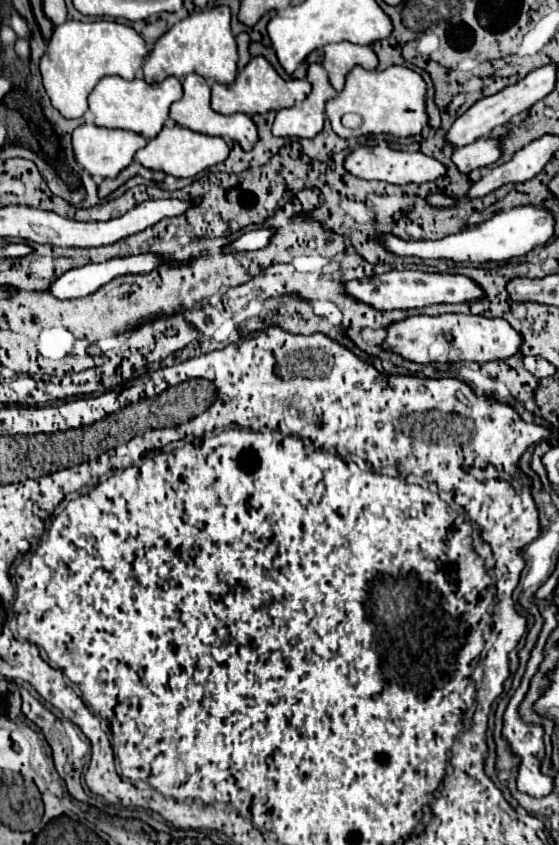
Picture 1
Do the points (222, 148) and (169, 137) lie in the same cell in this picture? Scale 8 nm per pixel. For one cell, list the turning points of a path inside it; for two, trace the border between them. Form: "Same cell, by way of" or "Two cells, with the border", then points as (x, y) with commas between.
Same cell, by way of (195, 144)

